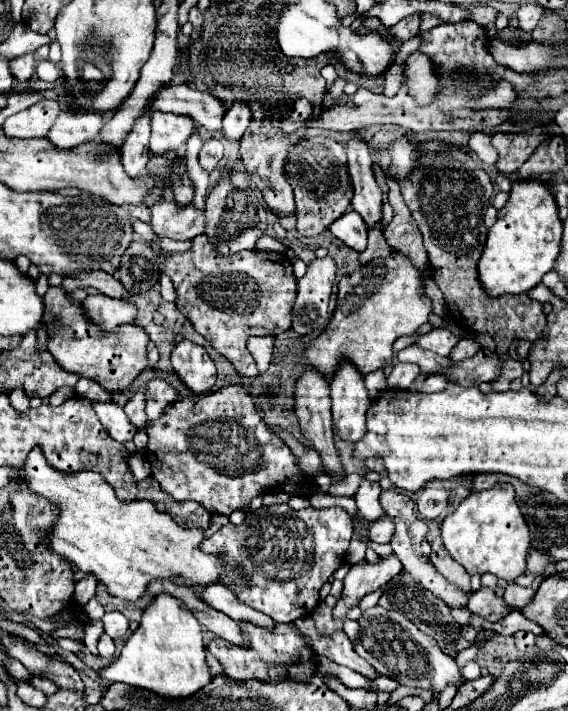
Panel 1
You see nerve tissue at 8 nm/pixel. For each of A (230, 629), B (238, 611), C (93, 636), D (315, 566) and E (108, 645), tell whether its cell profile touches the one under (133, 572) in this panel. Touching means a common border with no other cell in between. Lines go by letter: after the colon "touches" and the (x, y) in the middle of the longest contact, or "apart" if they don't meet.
A: touches (187, 586)
B: touches (211, 584)
C: apart
D: touches (212, 554)
E: apart

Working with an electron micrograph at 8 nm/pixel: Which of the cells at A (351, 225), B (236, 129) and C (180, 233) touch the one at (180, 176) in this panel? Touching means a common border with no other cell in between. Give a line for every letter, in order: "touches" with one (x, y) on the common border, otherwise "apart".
A: apart
B: apart
C: touches (179, 206)

